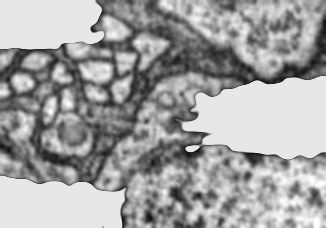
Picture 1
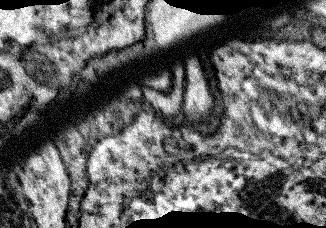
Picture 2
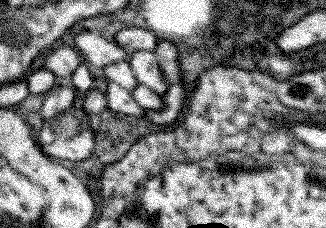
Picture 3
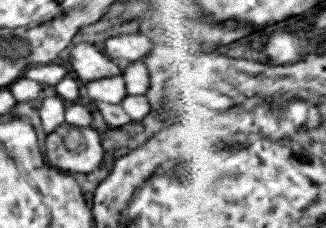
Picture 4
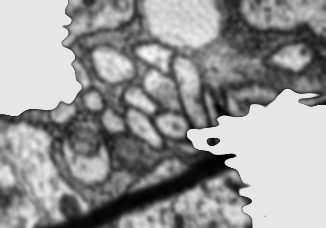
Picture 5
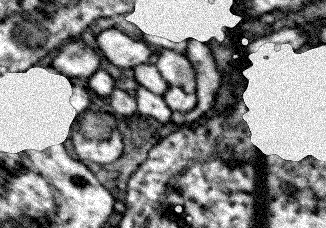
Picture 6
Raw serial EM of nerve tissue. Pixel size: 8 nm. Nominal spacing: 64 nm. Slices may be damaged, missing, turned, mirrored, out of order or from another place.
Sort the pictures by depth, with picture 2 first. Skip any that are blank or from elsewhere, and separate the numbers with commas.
2, 5, 6, 3, 4, 1

